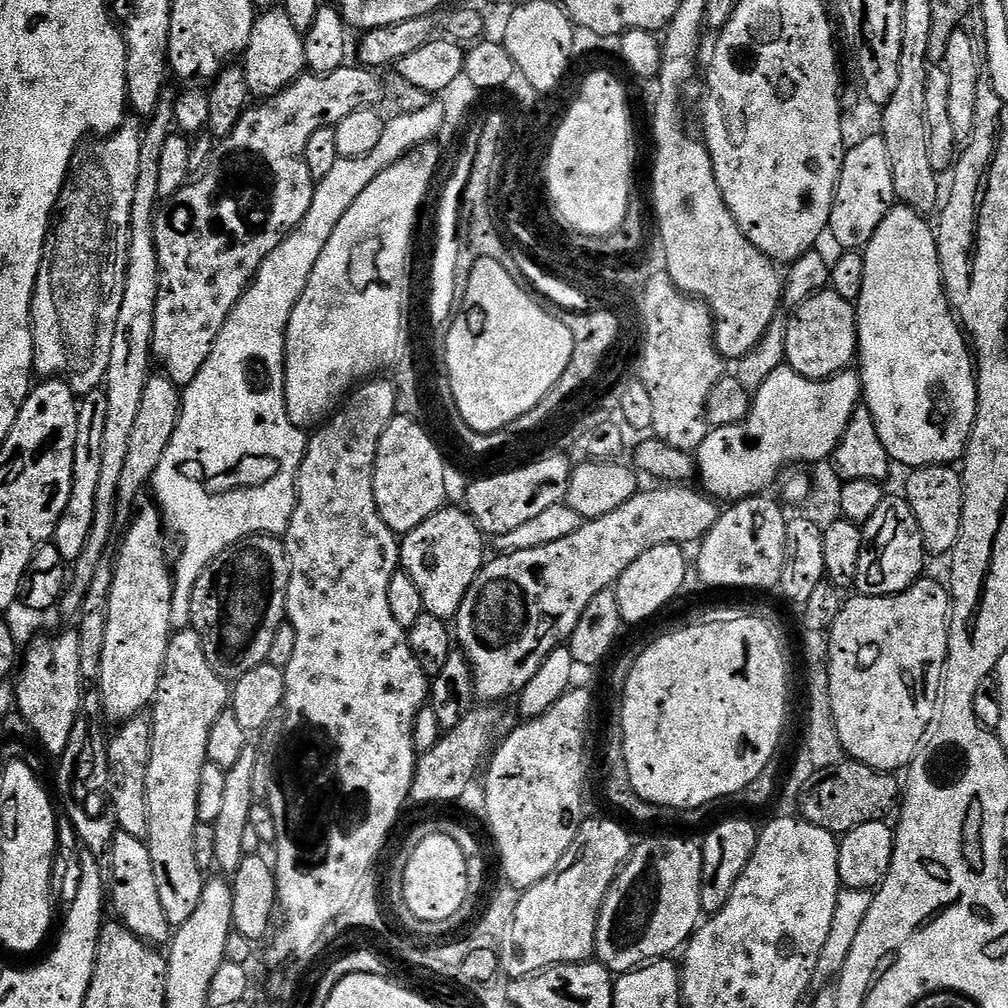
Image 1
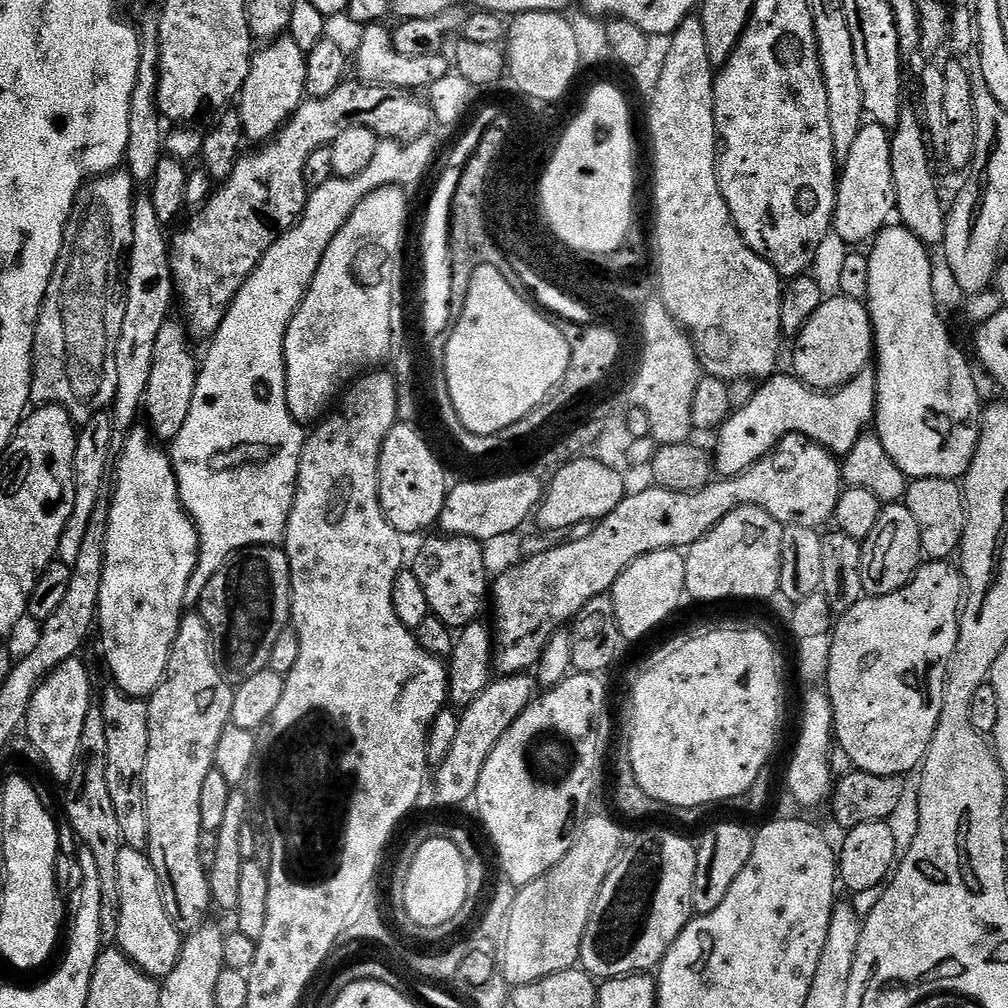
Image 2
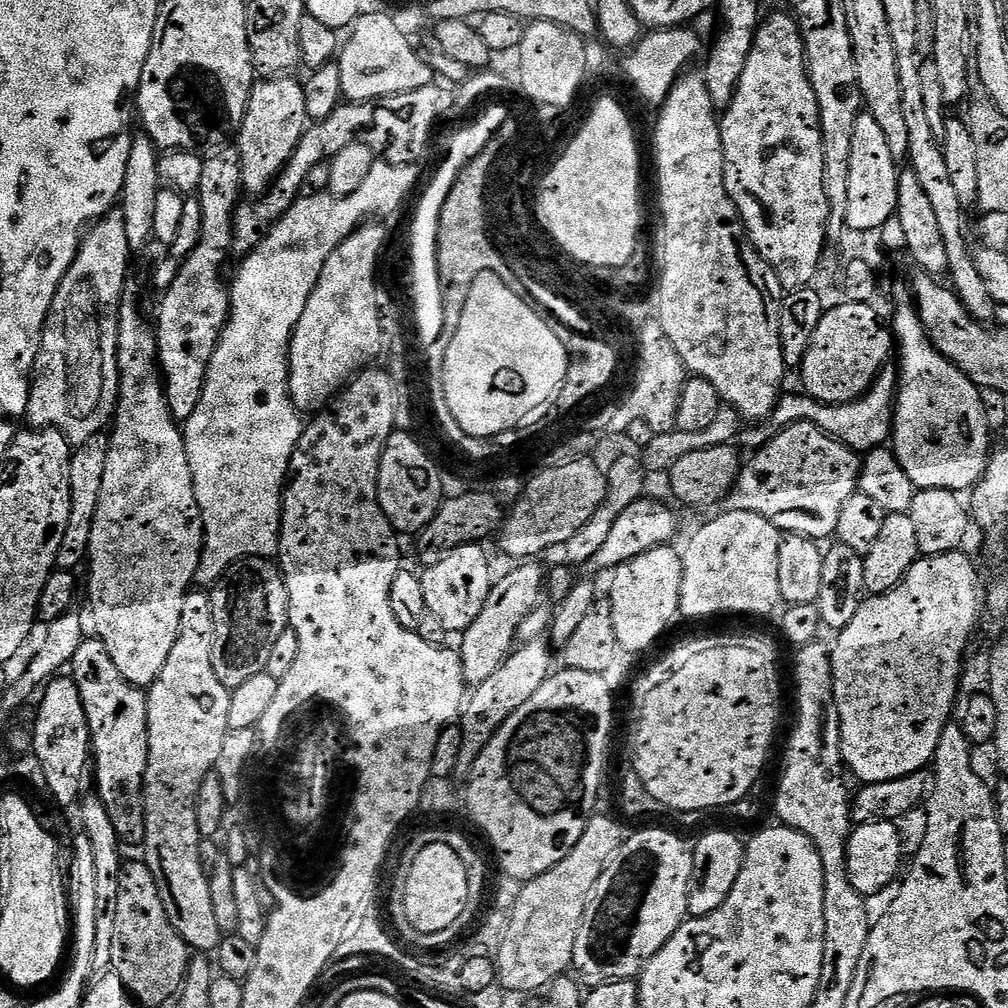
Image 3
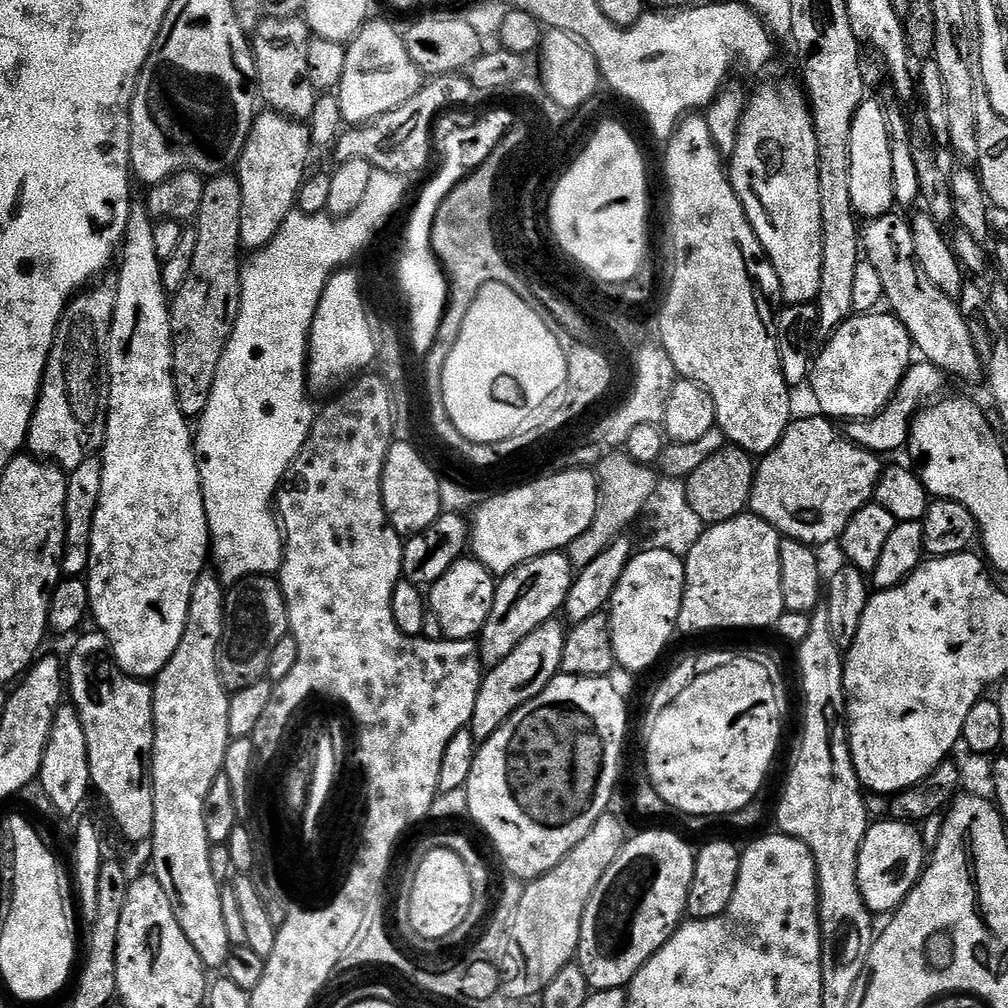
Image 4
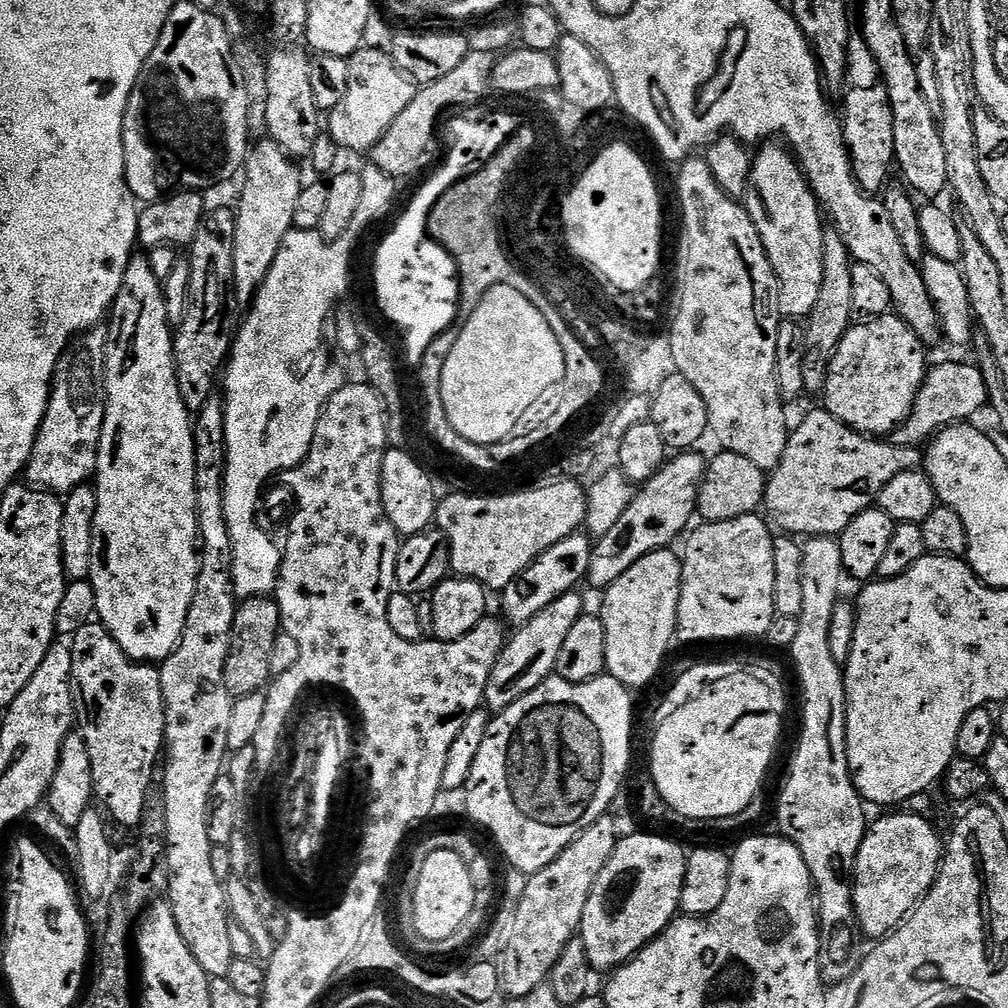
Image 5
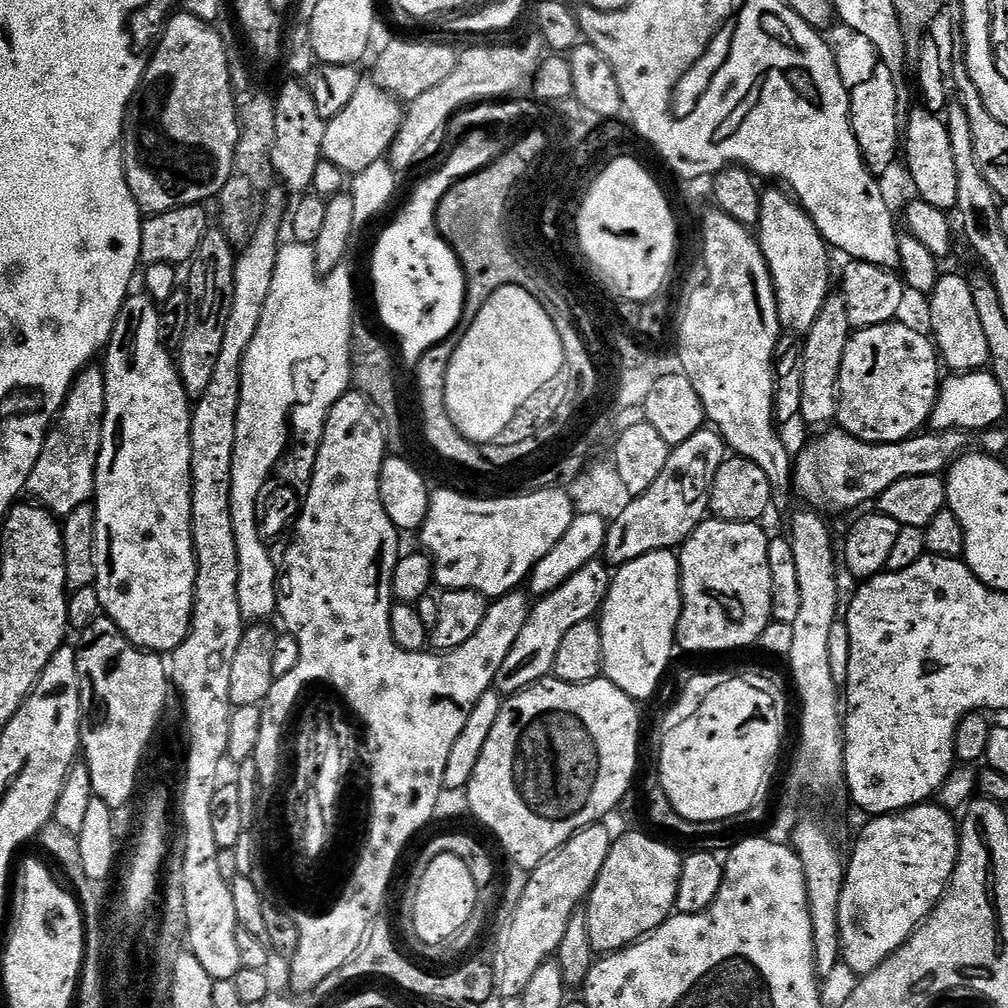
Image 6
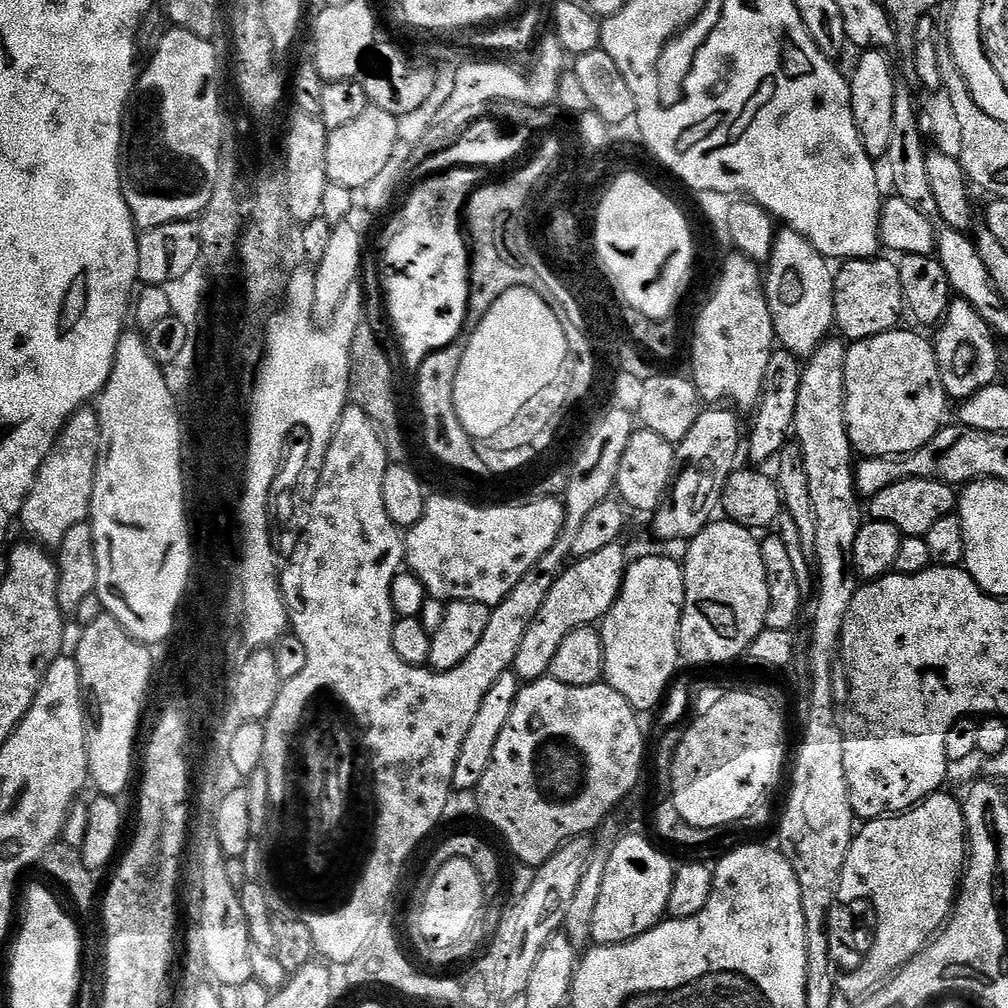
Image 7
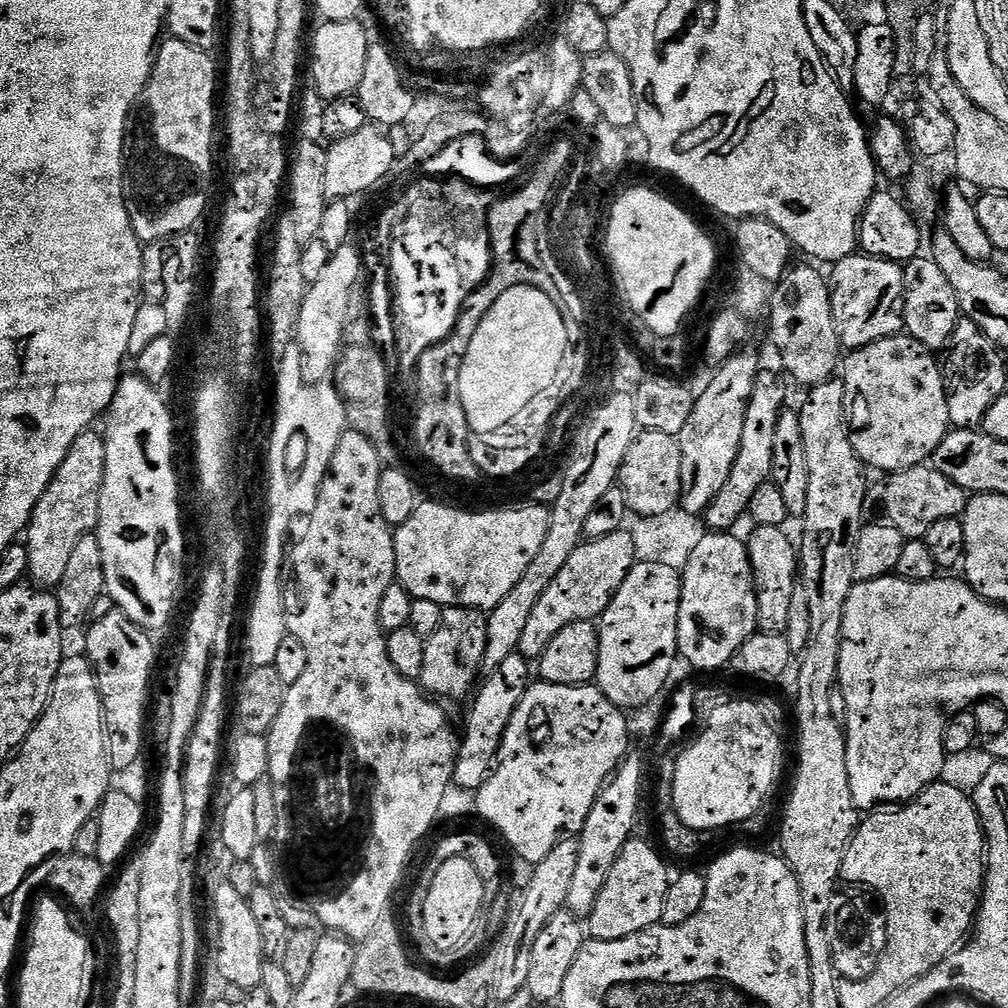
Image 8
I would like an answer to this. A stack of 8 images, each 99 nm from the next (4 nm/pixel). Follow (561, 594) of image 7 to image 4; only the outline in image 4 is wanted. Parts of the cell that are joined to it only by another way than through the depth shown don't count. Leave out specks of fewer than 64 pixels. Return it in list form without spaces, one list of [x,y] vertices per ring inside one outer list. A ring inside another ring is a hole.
[[[553,618],[538,626],[538,630],[522,638],[522,642],[518,642],[518,646],[514,646],[514,650],[502,658],[502,662],[491,665],[483,673],[470,725],[472,737],[478,742],[488,740],[490,734],[494,734],[494,730],[498,730],[498,726],[502,726],[502,722],[514,714],[514,710],[526,706],[530,698],[538,698],[538,694],[542,694],[542,690],[546,690],[546,686],[560,672],[566,628],[558,621]]]

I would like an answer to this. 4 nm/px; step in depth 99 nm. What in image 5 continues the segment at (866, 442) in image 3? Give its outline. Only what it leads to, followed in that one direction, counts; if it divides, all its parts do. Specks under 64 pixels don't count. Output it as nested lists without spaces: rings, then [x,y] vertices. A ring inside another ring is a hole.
[[[975,363],[940,364],[937,368],[929,367],[912,411],[909,412],[906,422],[902,422],[896,431],[891,433],[891,443],[897,444],[899,448],[920,448],[927,445],[943,428],[971,421],[971,416],[978,415],[987,404],[986,382]]]

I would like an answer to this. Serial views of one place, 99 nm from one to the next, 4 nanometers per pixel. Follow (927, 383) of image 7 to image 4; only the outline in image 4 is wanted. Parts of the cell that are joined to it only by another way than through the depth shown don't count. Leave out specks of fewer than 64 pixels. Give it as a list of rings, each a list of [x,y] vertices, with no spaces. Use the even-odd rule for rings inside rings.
[[[884,310],[862,312],[849,316],[848,320],[838,325],[836,331],[831,333],[831,335],[829,335],[825,340],[828,341],[825,342],[824,349],[822,349],[821,352],[819,349],[819,351],[815,353],[812,361],[812,371],[810,373],[810,383],[816,397],[819,399],[819,405],[823,415],[836,422],[863,420],[865,416],[877,416],[880,411],[882,411],[886,405],[891,402],[892,395],[894,395],[894,393],[900,388],[900,383],[904,380],[904,376],[907,374],[908,369],[911,368],[914,363],[914,345],[912,339],[910,338],[910,334],[906,330],[906,326],[902,326],[902,322],[898,319],[898,317],[889,314]]]

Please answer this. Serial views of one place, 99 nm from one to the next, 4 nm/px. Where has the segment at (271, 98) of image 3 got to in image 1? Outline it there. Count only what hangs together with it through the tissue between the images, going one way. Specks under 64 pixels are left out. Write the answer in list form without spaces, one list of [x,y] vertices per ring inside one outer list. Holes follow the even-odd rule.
[[[277,6],[261,11],[257,15],[256,25],[252,28],[250,42],[242,53],[242,67],[249,93],[256,98],[278,95],[283,88],[305,75],[305,58],[303,35],[298,30],[294,30],[290,18],[286,18],[283,7]]]

